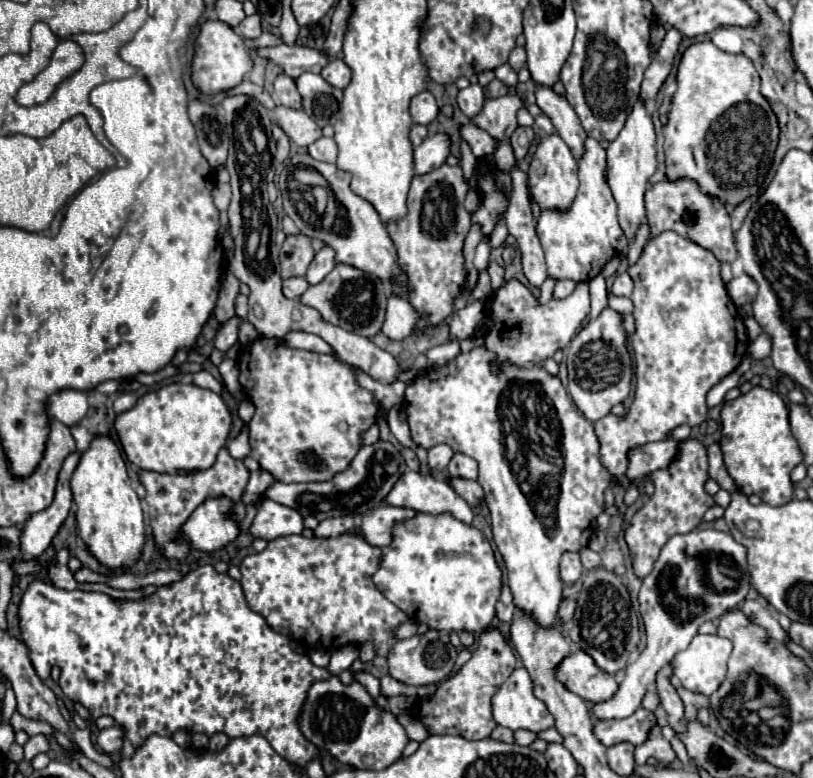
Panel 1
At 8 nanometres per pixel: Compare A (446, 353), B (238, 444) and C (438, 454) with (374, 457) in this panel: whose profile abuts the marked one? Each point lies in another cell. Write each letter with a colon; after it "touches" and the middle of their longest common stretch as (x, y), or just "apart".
A: apart
B: apart
C: apart

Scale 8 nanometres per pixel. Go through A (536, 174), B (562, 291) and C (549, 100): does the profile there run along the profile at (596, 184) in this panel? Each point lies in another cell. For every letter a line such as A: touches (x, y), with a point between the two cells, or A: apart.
A: touches (575, 195)
B: touches (567, 279)
C: touches (584, 149)

